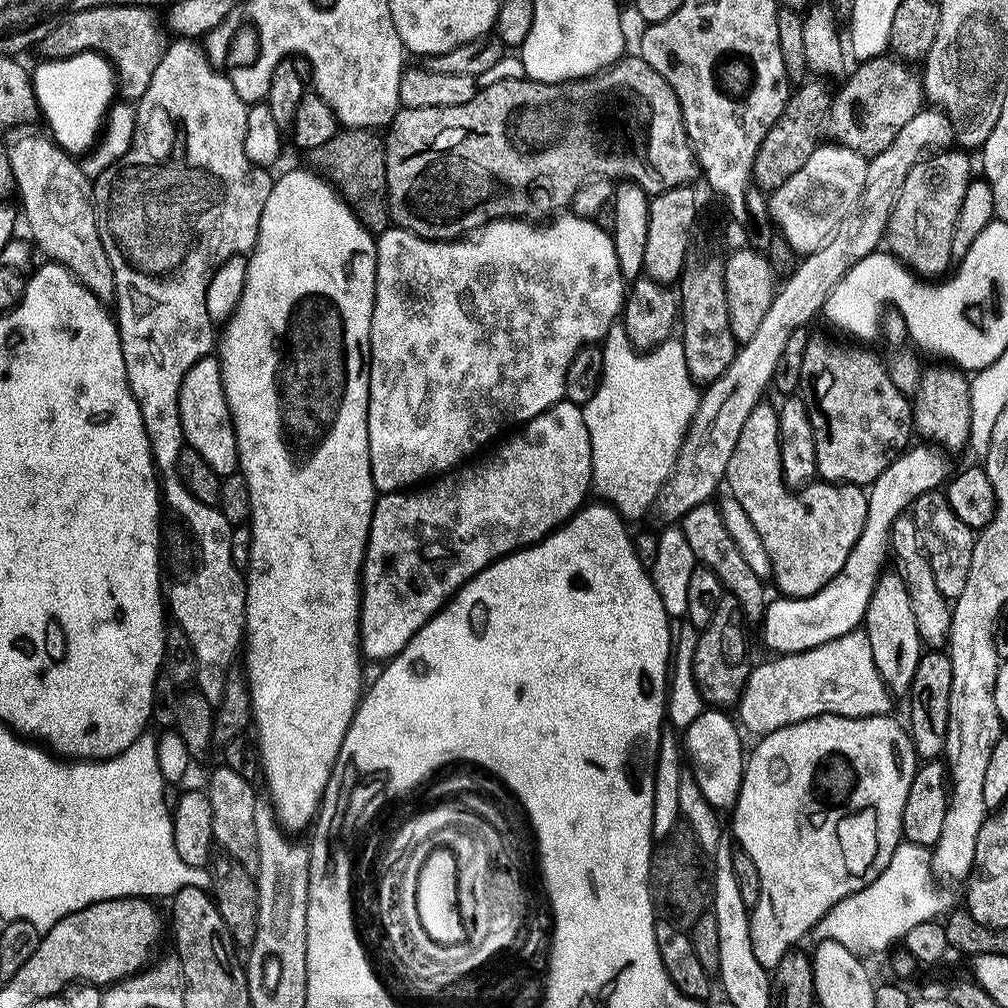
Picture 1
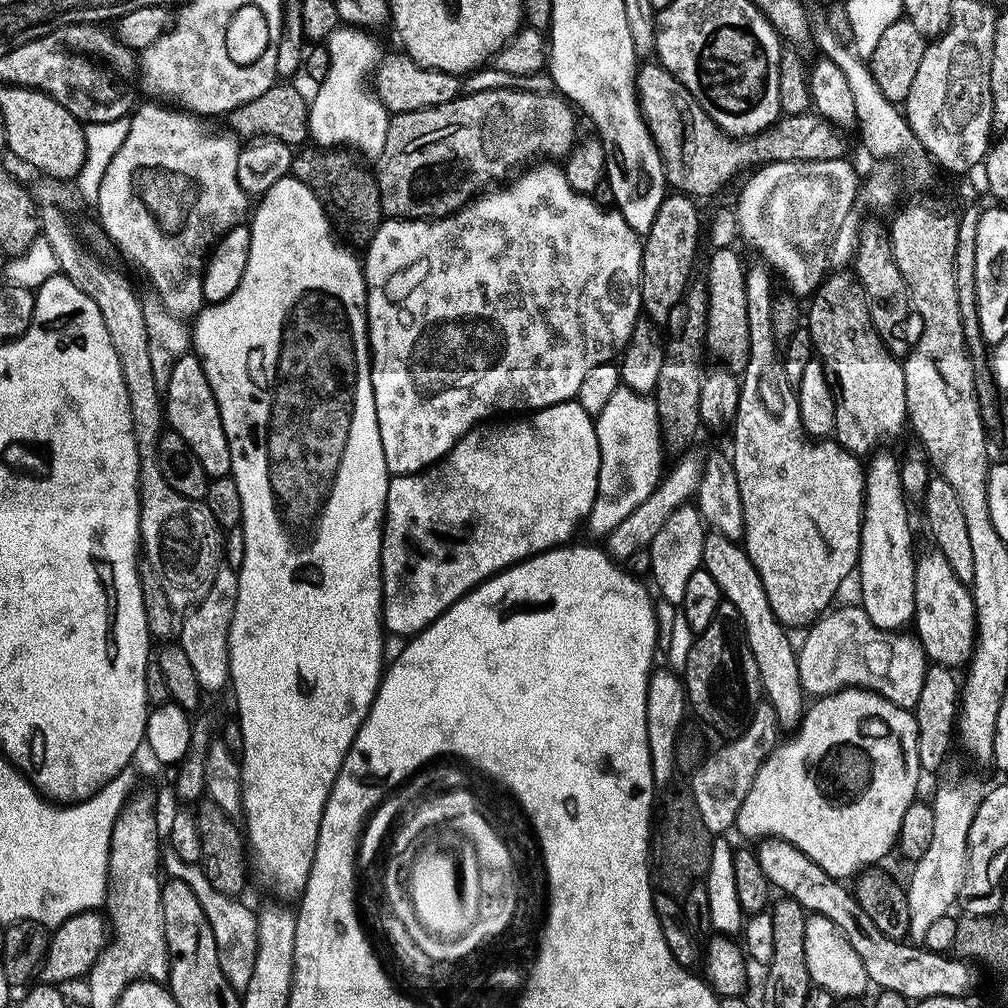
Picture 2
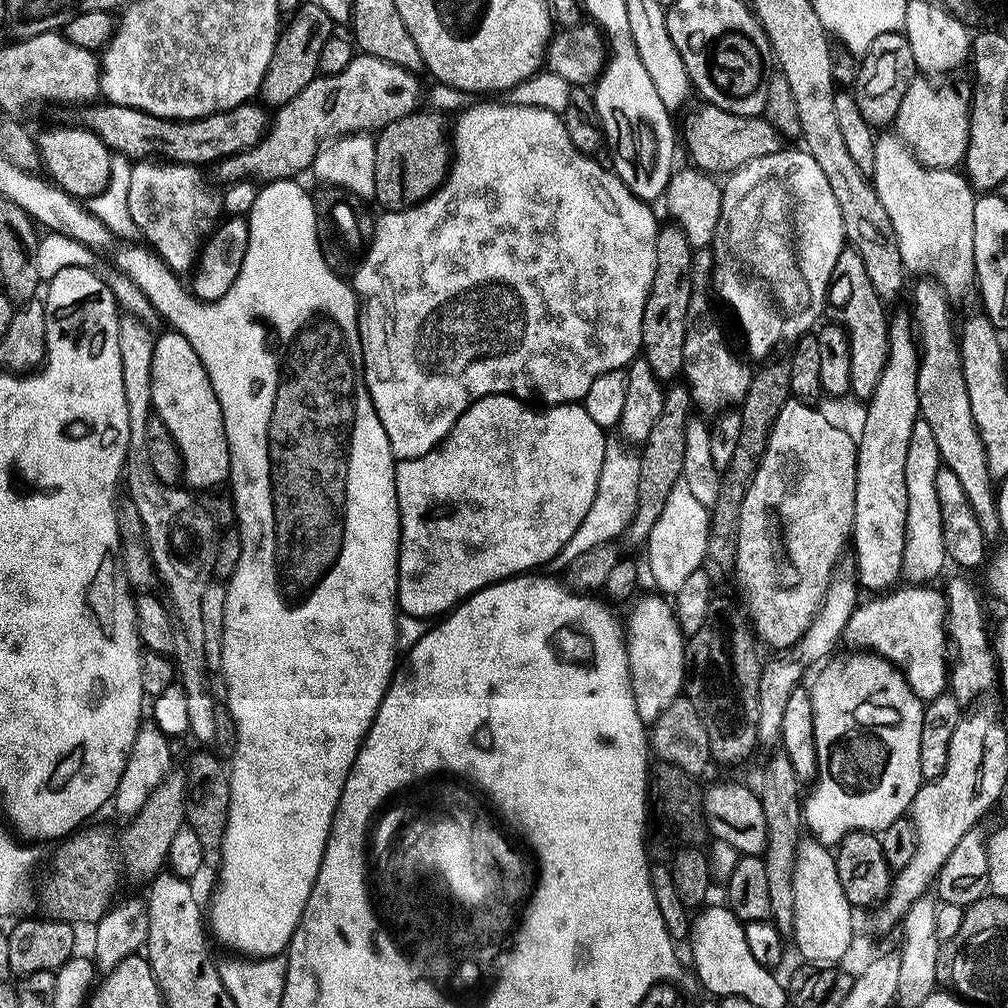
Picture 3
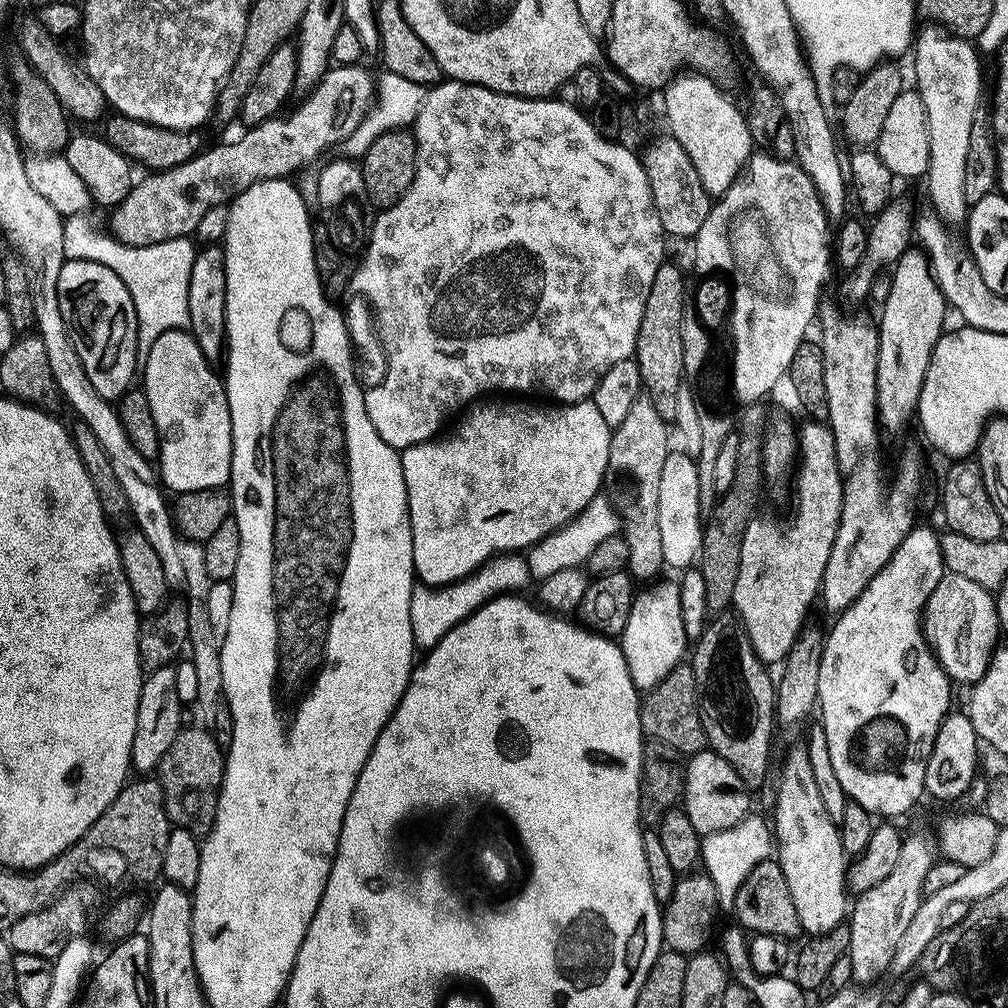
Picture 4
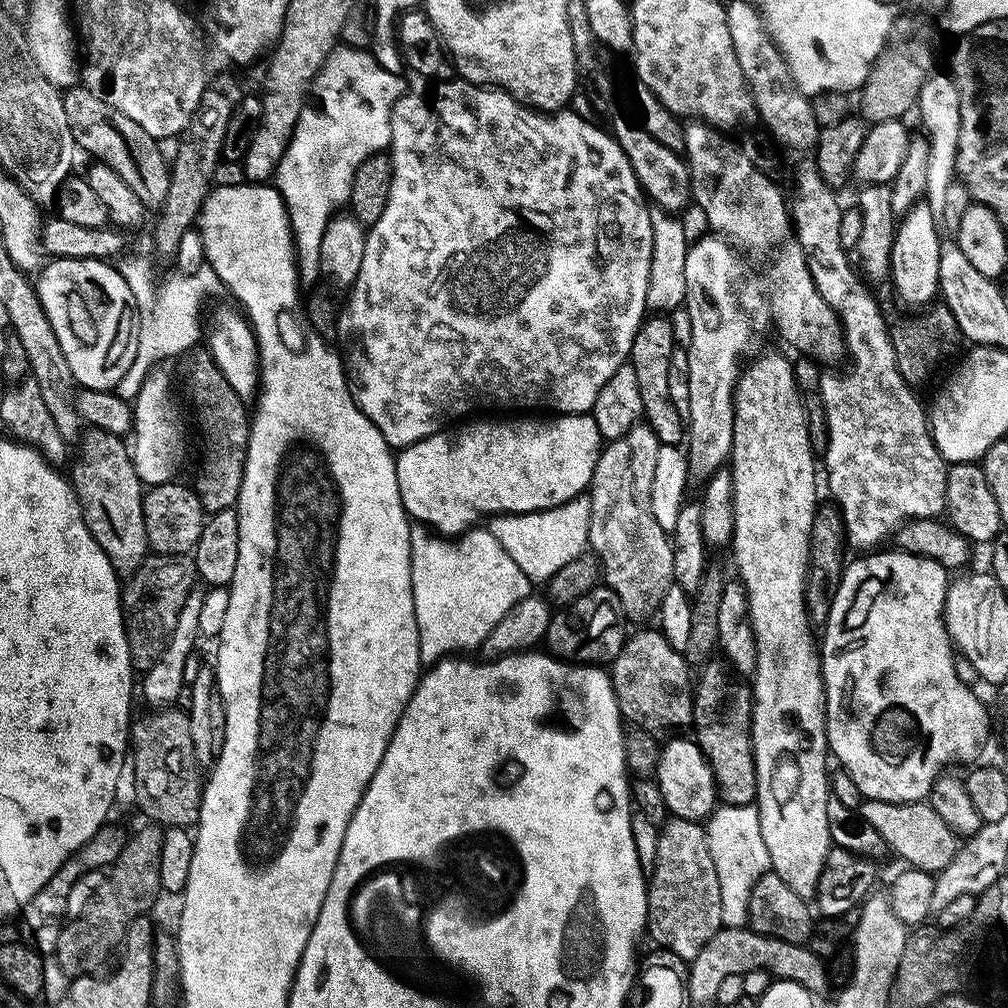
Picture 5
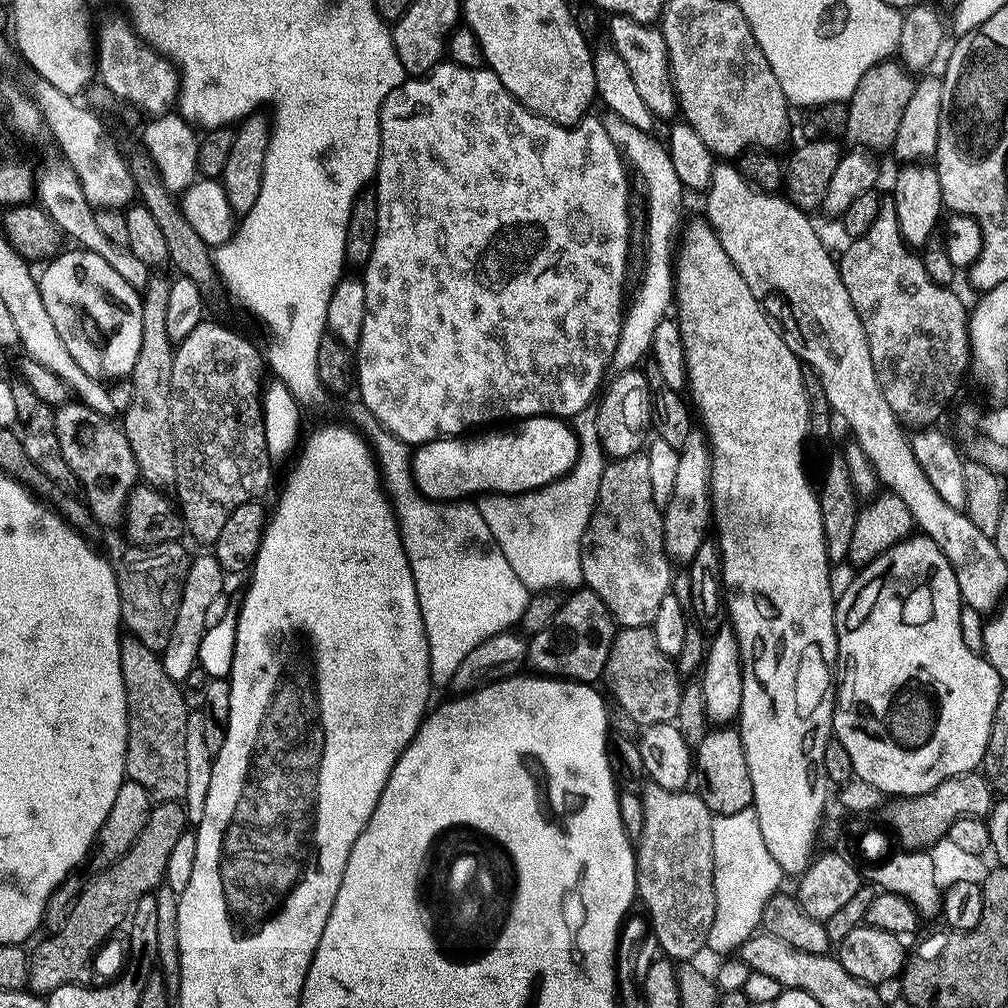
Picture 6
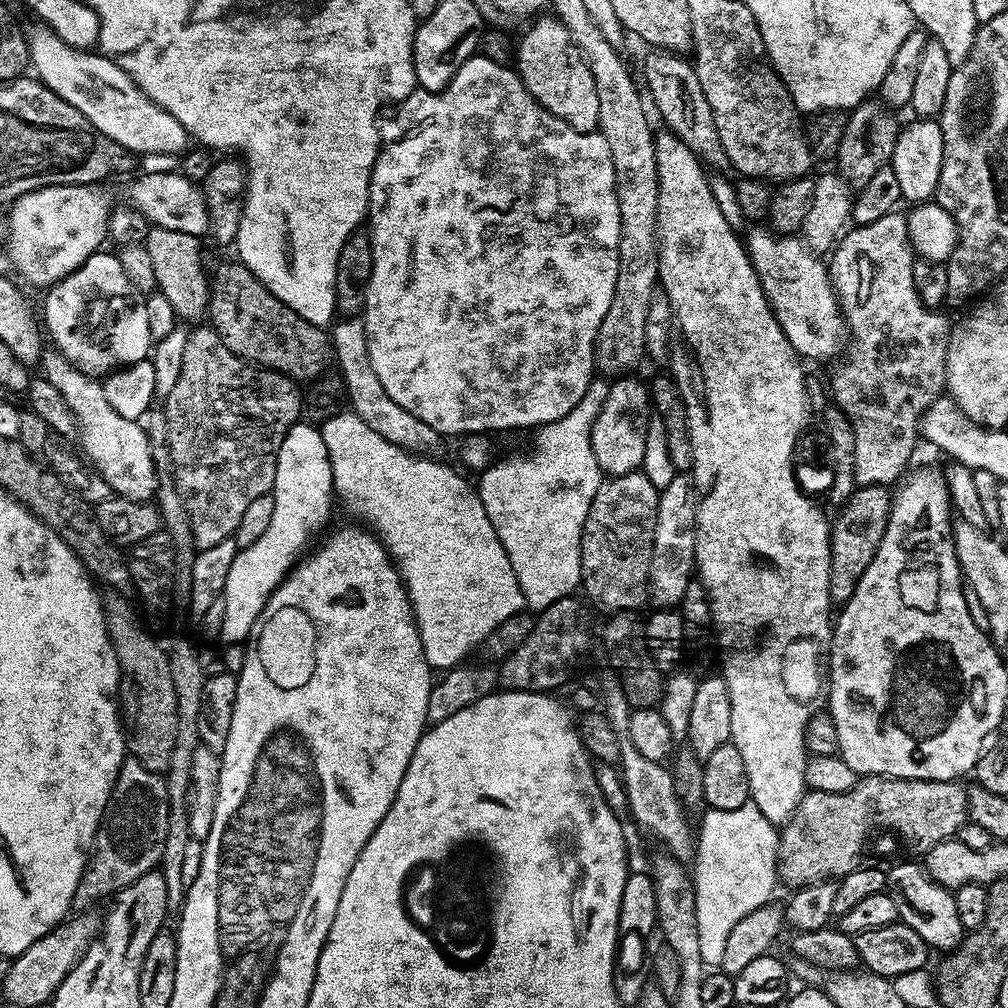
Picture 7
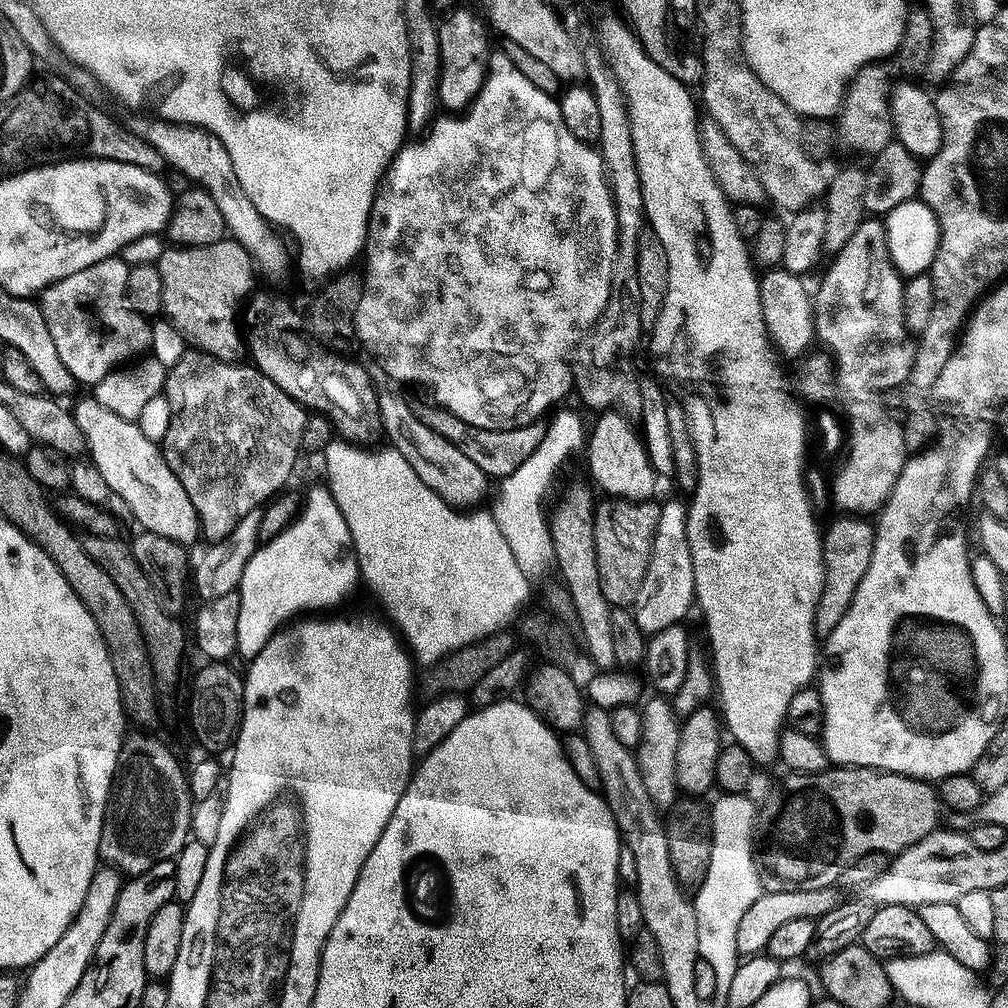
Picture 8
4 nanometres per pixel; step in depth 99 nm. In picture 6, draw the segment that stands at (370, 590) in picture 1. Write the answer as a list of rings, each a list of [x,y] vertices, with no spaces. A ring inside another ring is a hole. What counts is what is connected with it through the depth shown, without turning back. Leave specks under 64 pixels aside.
[[[531,416],[529,420],[521,420],[505,428],[508,428],[505,432],[484,430],[463,438],[431,440],[428,444],[419,445],[412,458],[412,478],[420,495],[437,502],[464,502],[469,498],[483,498],[489,494],[524,496],[527,492],[537,492],[557,484],[563,476],[572,473],[572,467],[580,457],[580,440],[571,423],[555,416]]]

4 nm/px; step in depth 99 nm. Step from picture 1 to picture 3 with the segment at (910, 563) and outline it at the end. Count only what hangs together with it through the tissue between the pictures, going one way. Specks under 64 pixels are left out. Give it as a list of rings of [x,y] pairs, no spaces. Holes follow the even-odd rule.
[[[952,580],[946,587],[948,597],[948,626],[951,639],[960,647],[960,665],[954,668],[954,695],[961,702],[968,702],[983,692],[988,692],[998,684],[998,661],[993,641],[988,641],[988,632],[984,629],[984,608],[980,605],[980,596],[968,580]]]

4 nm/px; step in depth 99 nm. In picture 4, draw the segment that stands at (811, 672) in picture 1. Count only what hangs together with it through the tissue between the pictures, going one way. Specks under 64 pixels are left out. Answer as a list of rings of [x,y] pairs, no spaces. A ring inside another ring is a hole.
[[[945,575],[938,590],[928,599],[928,607],[923,609],[922,631],[928,647],[948,673],[949,681],[975,686],[988,673],[997,651],[996,643],[1002,639],[996,596],[989,589],[970,582],[970,578]],[[952,612],[956,612],[953,620]]]

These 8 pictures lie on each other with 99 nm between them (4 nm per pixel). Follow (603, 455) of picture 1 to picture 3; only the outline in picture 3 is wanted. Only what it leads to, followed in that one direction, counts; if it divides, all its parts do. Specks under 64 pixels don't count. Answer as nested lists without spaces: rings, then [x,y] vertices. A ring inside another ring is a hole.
[[[614,442],[608,444],[601,480],[598,482],[597,497],[590,507],[590,514],[586,514],[586,522],[582,522],[578,534],[570,538],[570,546],[566,546],[566,550],[562,550],[562,554],[558,554],[558,558],[554,561],[555,567],[560,567],[560,570],[566,570],[574,562],[578,562],[582,554],[590,554],[590,550],[598,546],[619,541],[636,516],[641,457],[631,447],[620,444]]]

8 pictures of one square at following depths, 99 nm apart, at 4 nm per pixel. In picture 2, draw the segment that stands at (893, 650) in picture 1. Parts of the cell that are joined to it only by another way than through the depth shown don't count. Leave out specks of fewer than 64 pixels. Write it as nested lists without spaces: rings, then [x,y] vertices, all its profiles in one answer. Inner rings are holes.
[[[888,450],[881,451],[879,454],[871,457],[870,463],[866,468],[866,487],[864,490],[864,525],[862,526],[862,538],[860,539],[860,562],[858,565],[858,577],[860,576],[860,596],[864,613],[870,618],[870,622],[874,622],[876,628],[881,628],[883,632],[899,633],[901,630],[913,623],[916,618],[916,561],[918,559],[918,552],[912,549],[912,520],[908,517],[908,504],[906,493],[904,491],[904,478],[902,475],[902,464],[899,459],[888,453]]]

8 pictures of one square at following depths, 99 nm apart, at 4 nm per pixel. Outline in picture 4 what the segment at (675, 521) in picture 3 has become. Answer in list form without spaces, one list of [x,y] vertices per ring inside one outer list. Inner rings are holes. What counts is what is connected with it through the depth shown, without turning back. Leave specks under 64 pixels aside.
[[[683,450],[671,451],[662,470],[659,487],[659,530],[665,565],[671,569],[684,570],[701,559],[704,540],[704,513],[699,497],[700,475],[698,462]]]

